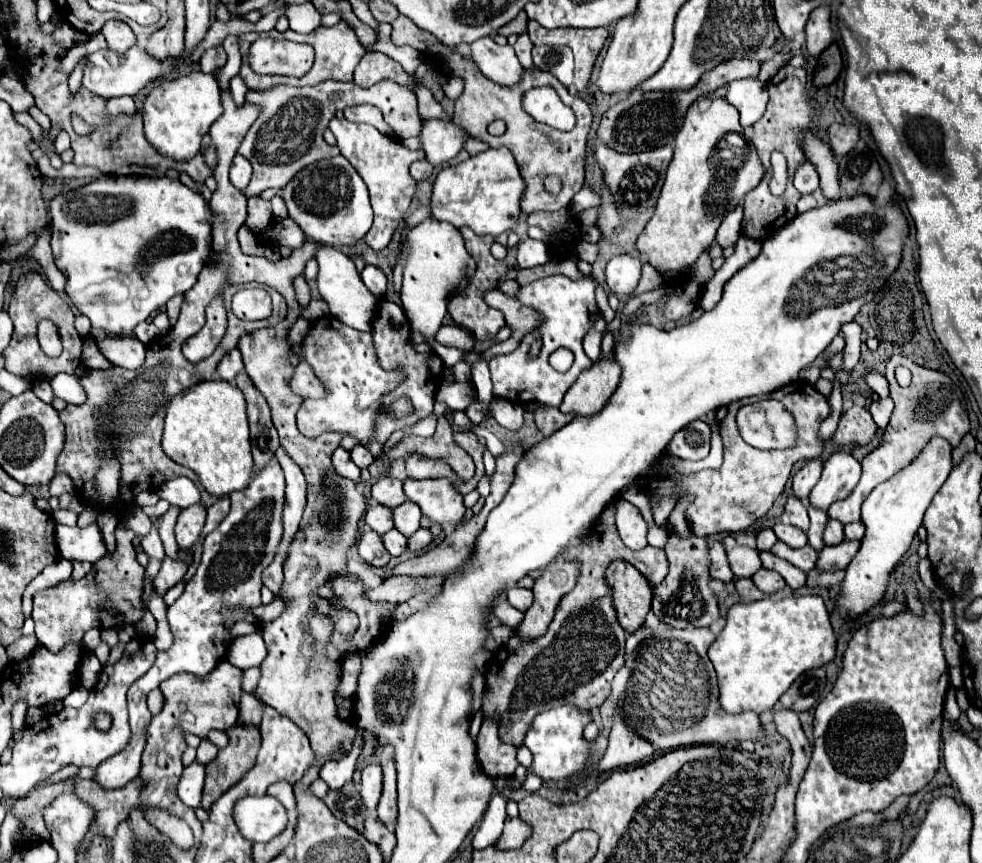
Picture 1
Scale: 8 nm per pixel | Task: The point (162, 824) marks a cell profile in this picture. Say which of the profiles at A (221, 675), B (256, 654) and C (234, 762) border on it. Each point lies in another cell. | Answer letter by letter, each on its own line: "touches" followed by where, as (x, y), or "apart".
A: touches (174, 815)
B: apart
C: apart

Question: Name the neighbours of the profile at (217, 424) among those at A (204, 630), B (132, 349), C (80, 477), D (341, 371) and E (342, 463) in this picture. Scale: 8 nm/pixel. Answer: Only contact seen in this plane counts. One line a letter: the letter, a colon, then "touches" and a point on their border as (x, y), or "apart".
A: touches (244, 488)
B: apart
C: touches (163, 429)
D: apart
E: apart

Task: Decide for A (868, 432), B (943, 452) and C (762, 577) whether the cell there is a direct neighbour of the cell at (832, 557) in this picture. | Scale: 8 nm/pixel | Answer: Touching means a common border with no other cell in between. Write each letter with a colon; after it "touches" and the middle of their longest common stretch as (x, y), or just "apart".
A: apart
B: touches (852, 556)
C: apart

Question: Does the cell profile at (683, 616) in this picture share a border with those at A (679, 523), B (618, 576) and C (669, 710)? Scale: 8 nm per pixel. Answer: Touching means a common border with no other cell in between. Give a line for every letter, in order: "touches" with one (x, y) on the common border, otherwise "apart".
A: touches (679, 533)
B: touches (651, 599)
C: touches (690, 627)

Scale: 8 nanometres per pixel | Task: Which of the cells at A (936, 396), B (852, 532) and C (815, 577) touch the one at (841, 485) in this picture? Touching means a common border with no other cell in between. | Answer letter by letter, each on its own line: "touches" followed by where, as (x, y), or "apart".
A: touches (851, 491)
B: apart
C: apart

